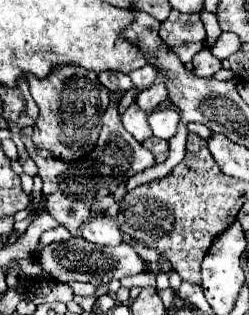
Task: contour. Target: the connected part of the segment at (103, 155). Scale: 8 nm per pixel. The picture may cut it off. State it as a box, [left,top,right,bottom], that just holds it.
[21,91,157,237]

